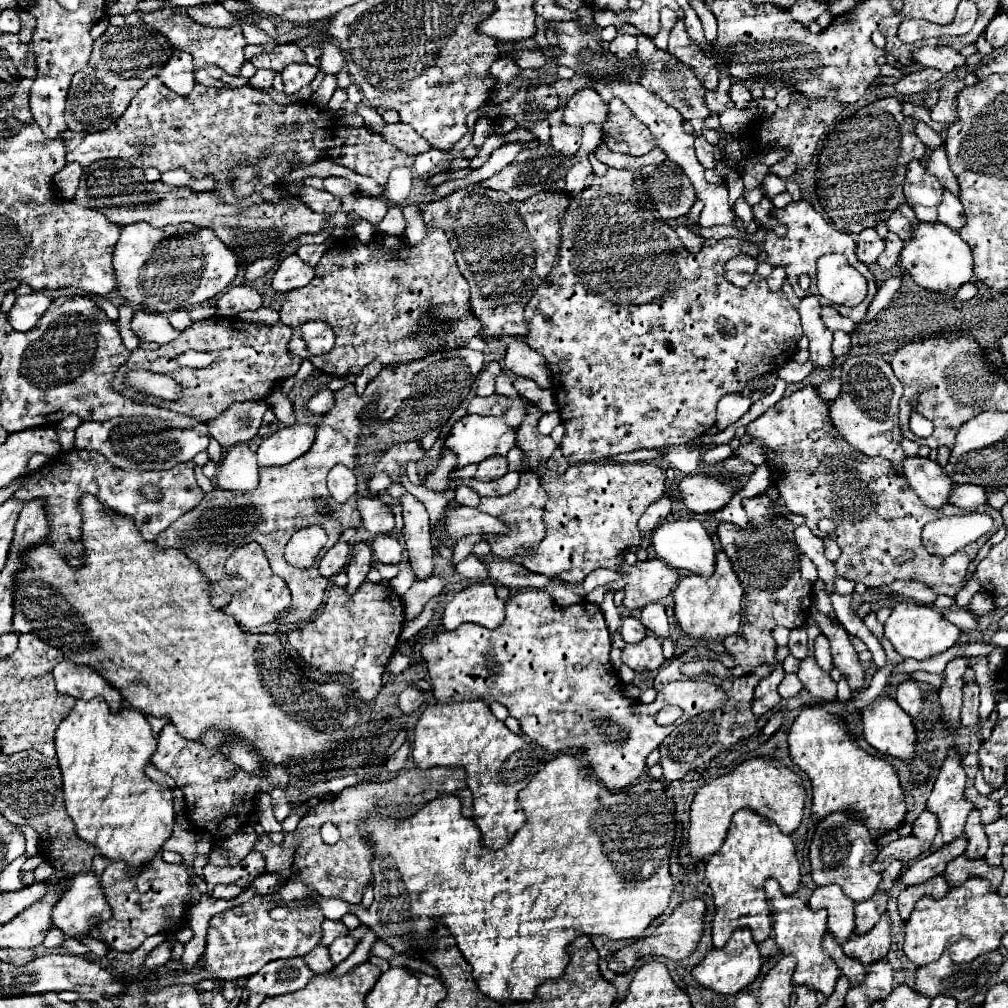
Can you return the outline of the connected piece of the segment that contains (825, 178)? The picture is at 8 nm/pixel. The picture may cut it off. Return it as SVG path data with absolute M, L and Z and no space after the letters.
M897 97L879 99L859 109L855 115L843 119L841 123L837 123L833 133L829 133L829 137L825 139L817 165L817 197L827 217L835 223L839 231L859 233L867 227L875 227L879 221L885 221L895 211L897 205L905 201L903 181L907 163L911 159L923 159L923 157L925 157L925 145L915 135L915 119L903 117L901 103Z

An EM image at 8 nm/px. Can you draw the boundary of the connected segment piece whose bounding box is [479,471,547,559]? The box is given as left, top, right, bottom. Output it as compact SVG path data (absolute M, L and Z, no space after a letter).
M523 471L523 481L509 495L483 497L479 509L489 513L489 515L495 515L495 517L503 519L507 525L513 527L507 535L483 536L483 539L491 545L491 553L501 557L501 559L509 559L509 557L515 557L515 555L521 555L521 553L527 553L527 551L535 549L541 543L541 539L545 537L545 525L543 525L545 503L547 503L547 493L541 487L535 471Z

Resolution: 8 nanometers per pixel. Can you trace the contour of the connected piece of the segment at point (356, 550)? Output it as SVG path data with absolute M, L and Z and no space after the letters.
M359 541L359 543L353 545L351 559L349 559L347 567L345 567L345 573L349 577L349 583L347 583L345 591L349 595L359 589L359 585L365 581L369 569L371 569L371 549L369 549L369 545L365 545L365 543Z

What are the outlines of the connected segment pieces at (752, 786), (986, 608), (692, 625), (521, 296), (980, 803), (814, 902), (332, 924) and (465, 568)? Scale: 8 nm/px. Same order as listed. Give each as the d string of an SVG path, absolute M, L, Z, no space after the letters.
M753 757L743 761L733 769L733 773L717 777L715 781L703 785L695 793L691 803L691 825L689 825L691 855L697 859L713 855L723 845L733 813L743 807L753 809L755 813L771 819L785 835L791 835L803 819L805 797L807 793L805 787L799 787L797 773L785 767L779 759Z
M975 593L975 597L971 599L971 603L967 605L967 609L973 615L987 615L993 611L993 597L985 595L985 593Z
M717 535L711 537L717 547L717 567L709 579L703 575L685 575L679 579L673 597L675 597L675 617L685 633L695 637L697 641L707 637L715 641L723 641L729 635L735 635L741 625L741 599L743 599L743 587L733 571L733 565L729 563L729 557L725 555L723 547L719 545Z
M477 185L475 189L459 189L435 203L427 203L421 213L427 227L443 229L451 241L451 247L455 249L457 265L463 273L463 277L469 281L471 297L469 307L473 317L481 323L481 331L477 337L525 337L529 331L529 325L525 323L523 309L537 289L537 285L549 275L553 265L557 263L557 251L561 245L561 219L565 211L571 205L569 193L551 193L541 191L525 201L509 199L505 193L497 193L493 189L485 189L483 185Z
M975 787L965 789L965 799L971 801L981 811L981 823L983 825L987 825L987 823L991 823L993 819L999 817L999 803L989 799L989 797L985 797L985 795L981 795Z
M825 885L817 887L809 899L811 909L821 909L825 907L829 911L829 923L827 929L829 933L839 941L845 943L849 935L853 933L853 901L841 891L837 885Z
M325 919L325 921L323 921L323 939L321 939L321 943L323 943L323 945L329 945L329 943L333 943L333 939L337 939L337 937L341 937L341 935L347 935L347 933L349 933L349 929L345 927L343 921Z
M467 555L463 561L459 561L455 565L455 571L467 579L473 579L473 581L485 581L487 579L485 563L481 559L477 559L475 555Z

